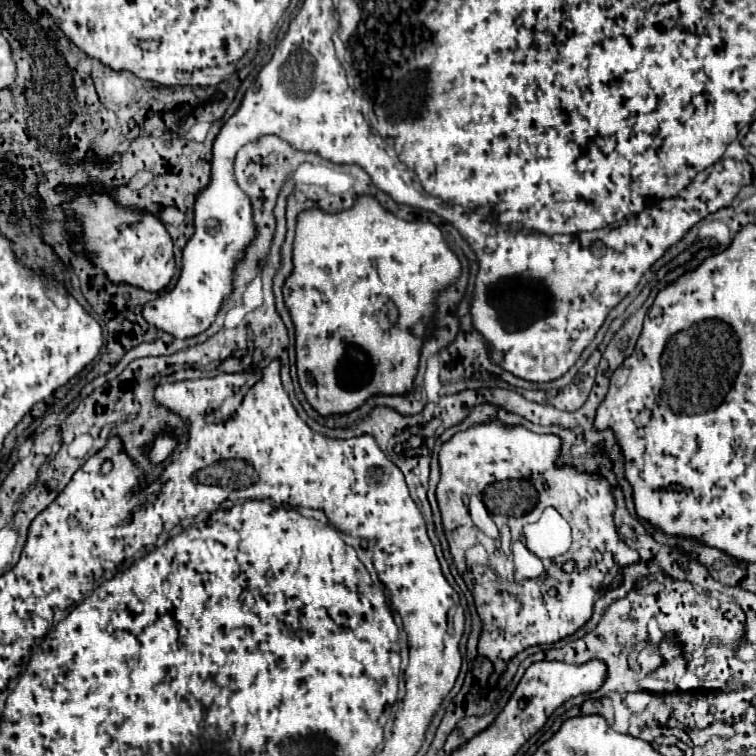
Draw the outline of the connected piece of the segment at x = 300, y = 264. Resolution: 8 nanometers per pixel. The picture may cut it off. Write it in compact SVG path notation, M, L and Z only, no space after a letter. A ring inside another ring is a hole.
M359 196L357 202L349 210L341 212L327 212L323 208L311 208L303 210L297 216L297 228L295 228L295 242L293 242L293 272L283 288L285 292L285 306L291 314L293 326L295 326L295 352L297 352L297 376L301 390L305 392L307 402L317 410L321 416L333 416L333 414L349 414L363 406L371 396L405 396L413 390L413 380L419 368L419 354L423 348L423 338L415 336L413 322L425 318L435 310L435 300L441 290L445 290L449 284L457 282L461 276L461 262L455 256L455 252L447 246L443 240L441 230L431 222L407 222L397 216L393 216L389 210L385 210L375 198L371 196ZM389 306L397 308L397 322L391 322L389 318Z

